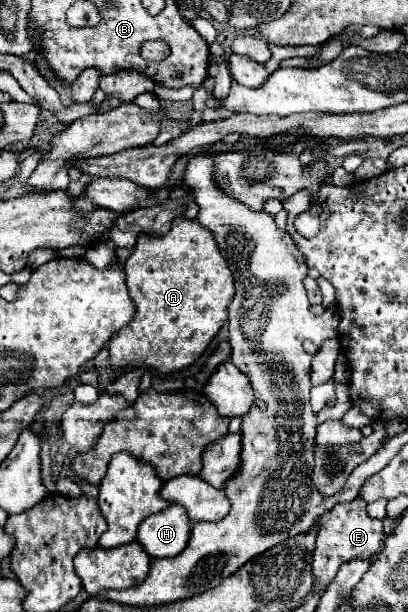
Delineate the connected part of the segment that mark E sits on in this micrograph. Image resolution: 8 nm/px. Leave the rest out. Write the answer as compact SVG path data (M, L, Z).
M353 500L353 502L339 502L337 506L333 506L331 510L327 510L321 516L321 530L317 534L317 542L315 542L315 552L313 552L313 592L317 592L319 588L325 588L337 574L339 566L353 560L353 558L369 558L373 560L373 556L379 552L381 548L381 540L383 540L383 522L369 518L367 510L365 510L365 502L363 500Z

